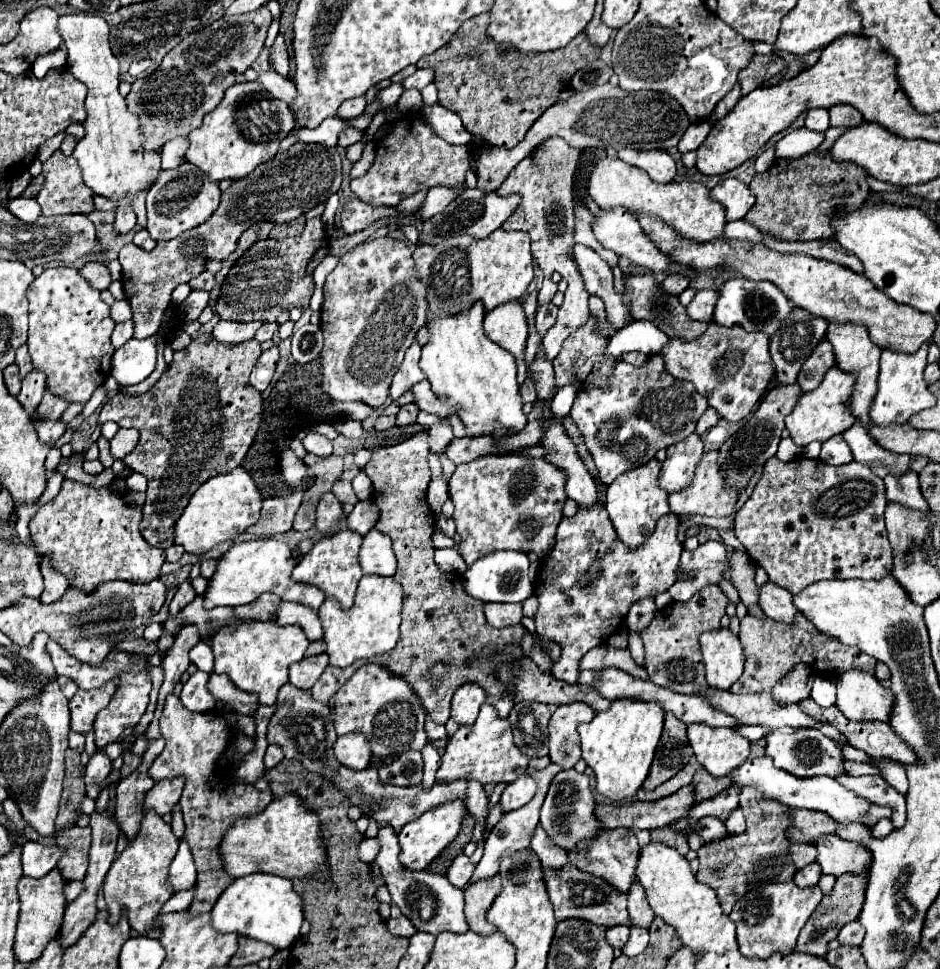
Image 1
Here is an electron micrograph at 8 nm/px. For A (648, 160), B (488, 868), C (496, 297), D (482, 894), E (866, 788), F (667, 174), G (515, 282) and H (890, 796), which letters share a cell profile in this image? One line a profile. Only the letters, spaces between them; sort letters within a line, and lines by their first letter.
A F
B
C G
D
E H

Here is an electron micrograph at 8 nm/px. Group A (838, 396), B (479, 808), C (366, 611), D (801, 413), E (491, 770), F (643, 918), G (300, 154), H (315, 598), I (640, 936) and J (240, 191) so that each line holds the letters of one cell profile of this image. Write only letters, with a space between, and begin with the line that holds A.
A D
B
C
E
F
G J
H
I

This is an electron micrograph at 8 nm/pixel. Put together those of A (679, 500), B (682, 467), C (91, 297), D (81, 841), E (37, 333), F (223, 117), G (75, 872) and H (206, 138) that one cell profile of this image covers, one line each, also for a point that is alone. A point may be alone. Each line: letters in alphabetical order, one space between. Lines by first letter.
A
B
C E
D G
F H

